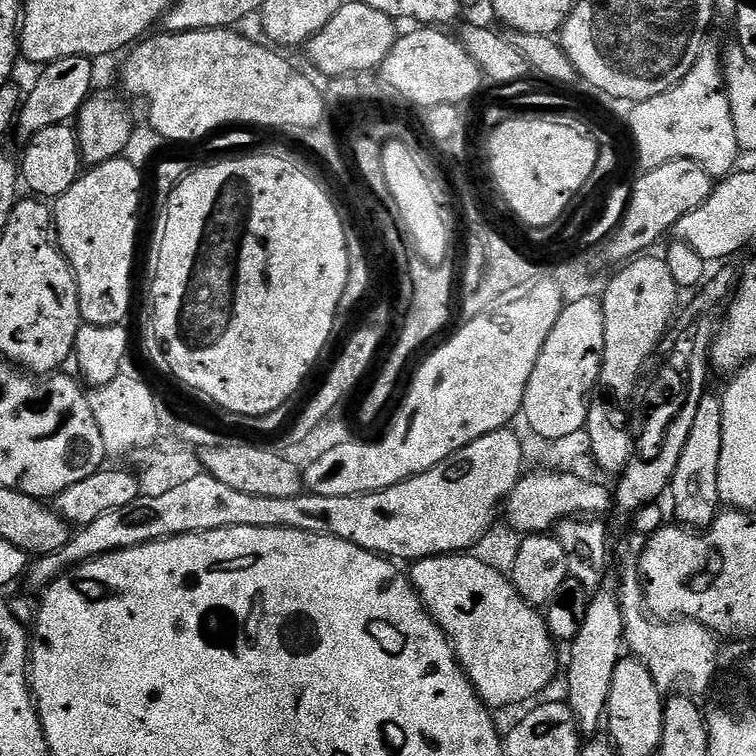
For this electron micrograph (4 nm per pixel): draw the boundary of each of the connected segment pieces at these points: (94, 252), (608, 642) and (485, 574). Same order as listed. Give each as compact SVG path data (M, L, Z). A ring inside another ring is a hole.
M123 158L104 161L101 164L89 167L66 190L66 194L55 197L54 200L54 240L64 257L68 259L68 265L72 267L72 273L76 279L76 293L80 299L80 319L84 324L93 324L96 327L110 327L111 324L123 325L132 308L132 263L136 260L136 219L140 216L140 191L144 188L144 180L141 169L135 168Z
M615 591L600 592L597 596L595 593L589 599L586 622L582 622L582 630L578 630L578 638L570 641L570 648L572 648L572 657L569 658L566 668L569 680L569 696L566 703L576 715L581 733L592 734L599 729L596 728L599 724L601 727L605 719L610 698L610 682L626 648L624 615L620 597Z
M474 554L431 556L415 561L411 568L410 579L416 587L416 593L420 595L424 608L448 636L469 682L476 687L481 700L489 709L534 698L557 676L556 652L552 649L554 641L548 629L547 619L539 607L529 604L518 594L518 590L505 573L486 566L486 563L480 562Z

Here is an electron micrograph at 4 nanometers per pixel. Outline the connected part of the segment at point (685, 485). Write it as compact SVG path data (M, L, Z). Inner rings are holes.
M712 390L705 391L702 402L698 402L698 411L690 429L690 438L686 438L686 447L682 450L682 458L678 458L678 466L672 475L670 497L676 503L676 516L685 528L703 530L709 528L722 511L722 501L718 490L718 462L722 462L722 399Z

